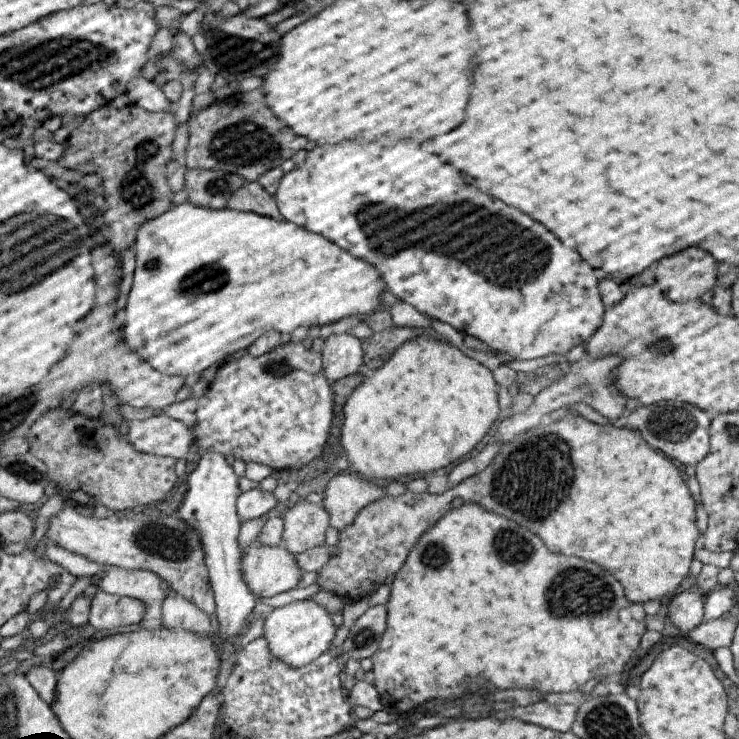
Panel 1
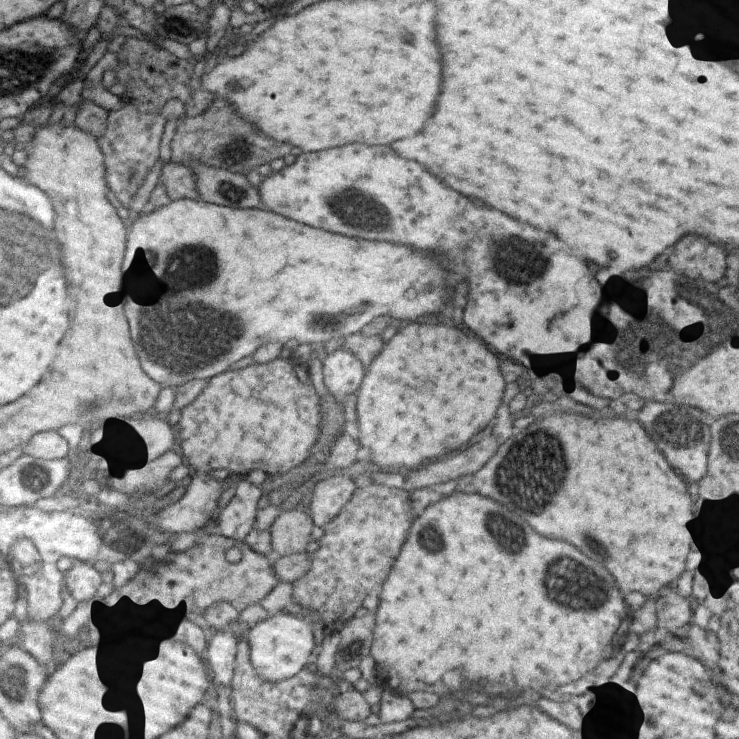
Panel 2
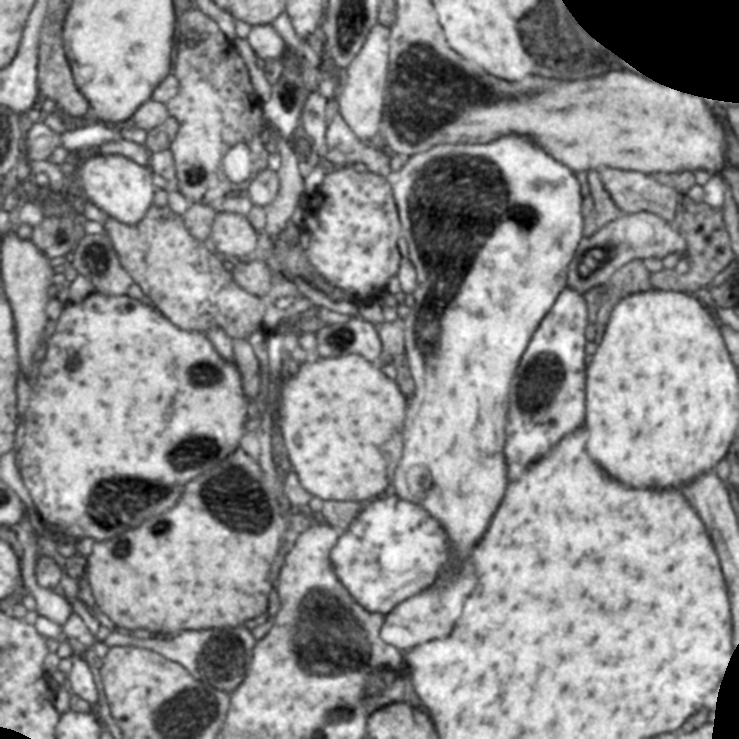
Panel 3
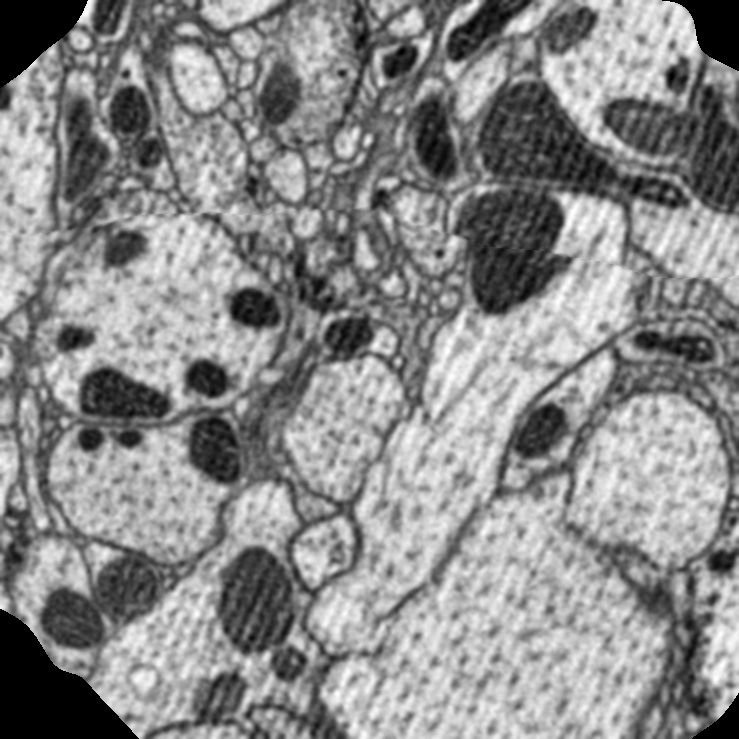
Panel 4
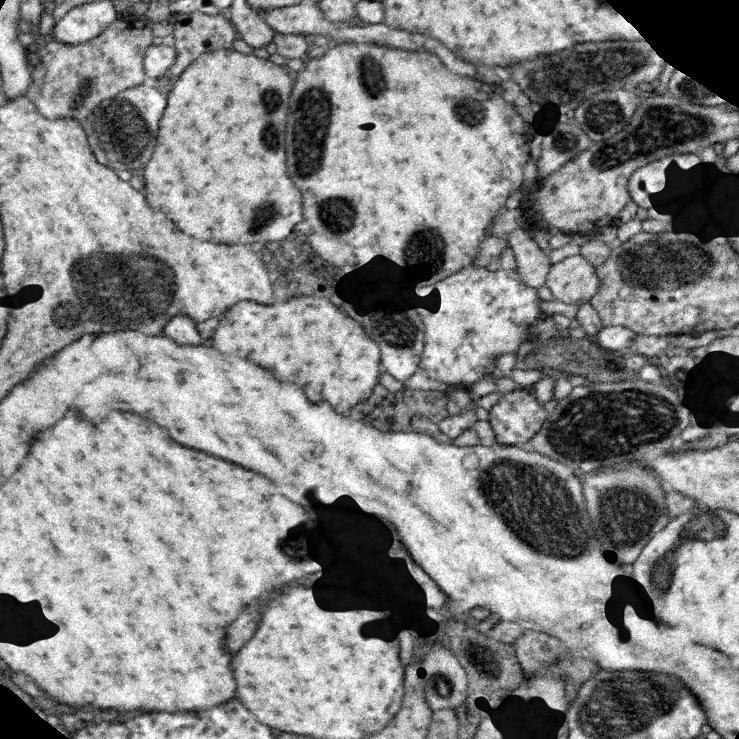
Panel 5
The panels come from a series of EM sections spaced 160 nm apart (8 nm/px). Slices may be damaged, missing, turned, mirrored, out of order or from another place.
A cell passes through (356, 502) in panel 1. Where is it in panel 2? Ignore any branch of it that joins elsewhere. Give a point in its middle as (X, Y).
(330, 496)

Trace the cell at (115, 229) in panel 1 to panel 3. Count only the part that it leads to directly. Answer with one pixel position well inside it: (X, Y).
(631, 192)

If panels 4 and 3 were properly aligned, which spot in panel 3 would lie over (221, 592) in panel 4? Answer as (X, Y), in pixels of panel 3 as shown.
(306, 636)

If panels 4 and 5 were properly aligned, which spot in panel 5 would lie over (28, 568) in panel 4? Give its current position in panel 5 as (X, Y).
(133, 41)

